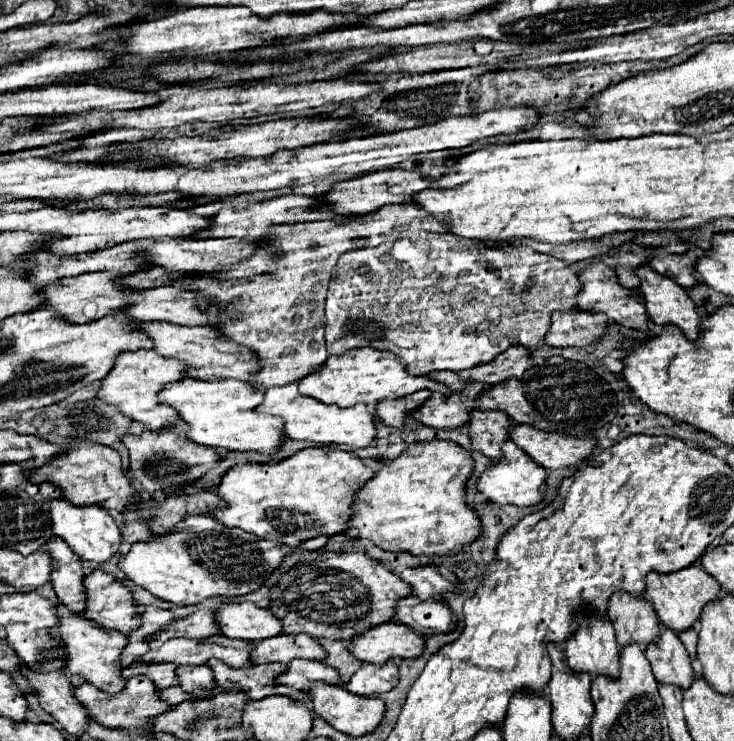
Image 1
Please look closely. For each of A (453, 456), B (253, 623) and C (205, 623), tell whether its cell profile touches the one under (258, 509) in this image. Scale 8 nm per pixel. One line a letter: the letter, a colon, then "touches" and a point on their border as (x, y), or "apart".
A: touches (354, 497)
B: apart
C: apart

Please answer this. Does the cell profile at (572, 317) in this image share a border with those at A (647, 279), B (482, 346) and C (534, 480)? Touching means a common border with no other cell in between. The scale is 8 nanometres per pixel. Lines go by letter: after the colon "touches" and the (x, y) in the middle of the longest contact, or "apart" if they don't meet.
A: apart
B: touches (550, 320)
C: apart

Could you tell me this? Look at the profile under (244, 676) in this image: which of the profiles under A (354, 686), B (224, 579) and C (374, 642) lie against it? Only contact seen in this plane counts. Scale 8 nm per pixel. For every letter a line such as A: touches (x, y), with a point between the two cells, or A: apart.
A: apart
B: apart
C: apart

